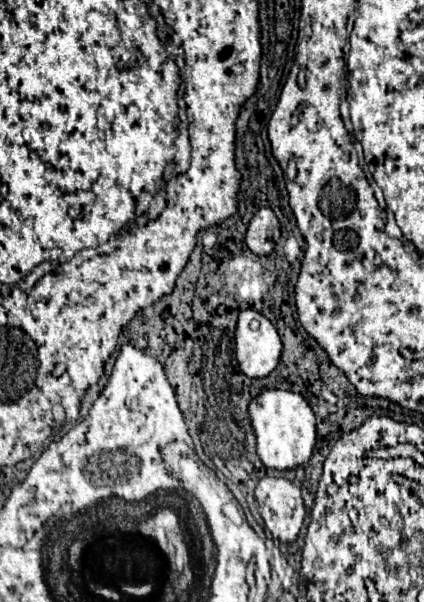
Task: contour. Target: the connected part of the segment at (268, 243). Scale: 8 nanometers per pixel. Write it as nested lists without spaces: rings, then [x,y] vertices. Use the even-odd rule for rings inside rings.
[[[260,208],[248,224],[246,238],[244,238],[246,246],[254,254],[264,256],[274,250],[278,238],[280,238],[280,224],[278,224],[274,212],[270,208]]]

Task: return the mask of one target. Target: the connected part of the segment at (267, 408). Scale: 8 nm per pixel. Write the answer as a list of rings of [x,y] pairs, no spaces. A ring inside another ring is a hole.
[[[266,388],[258,394],[258,398],[250,402],[248,414],[258,440],[258,456],[266,468],[290,470],[310,460],[316,444],[316,420],[302,394],[280,388]]]

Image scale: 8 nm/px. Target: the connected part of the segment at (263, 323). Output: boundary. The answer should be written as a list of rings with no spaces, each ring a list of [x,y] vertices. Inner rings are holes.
[[[242,310],[236,326],[236,360],[250,378],[268,376],[282,352],[282,342],[272,322],[256,310]]]

